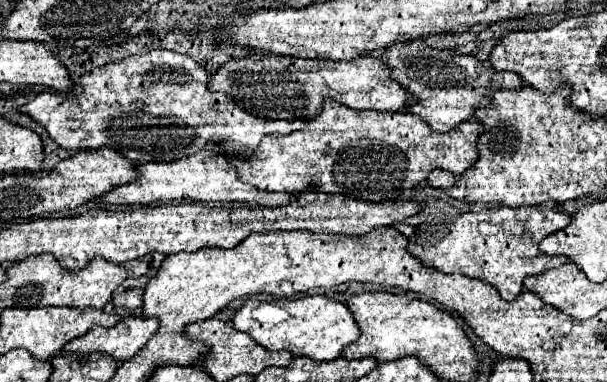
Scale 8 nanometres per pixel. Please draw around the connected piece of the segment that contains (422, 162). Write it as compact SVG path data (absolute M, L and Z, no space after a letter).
M325 100L323 112L307 122L305 130L291 132L287 136L265 136L257 152L241 162L233 164L239 170L241 180L267 192L329 192L345 194L355 200L383 202L395 200L401 190L409 190L423 182L431 170L441 168L453 174L463 174L479 158L477 140L481 134L481 124L477 120L467 120L447 134L433 132L419 116L409 112L379 112L379 110L353 110L345 104Z

